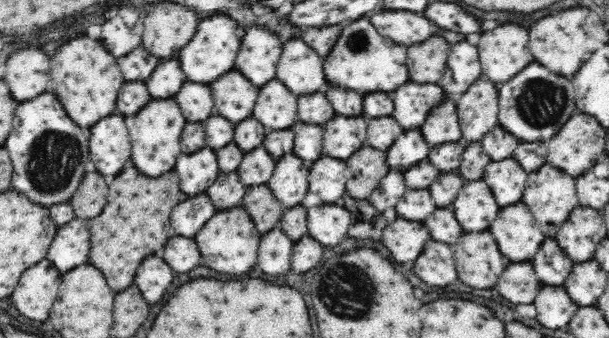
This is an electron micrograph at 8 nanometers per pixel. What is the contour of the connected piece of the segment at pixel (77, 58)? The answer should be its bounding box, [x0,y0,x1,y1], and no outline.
[51,36,125,128]

